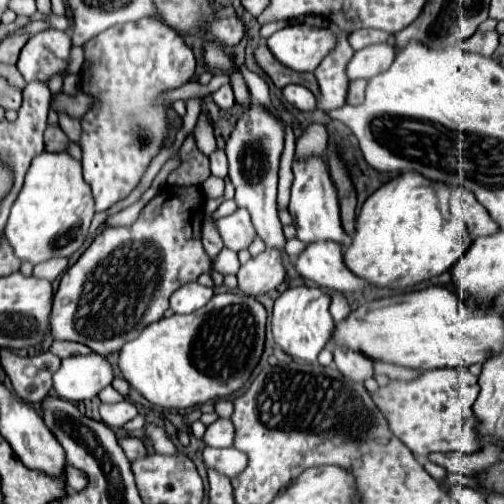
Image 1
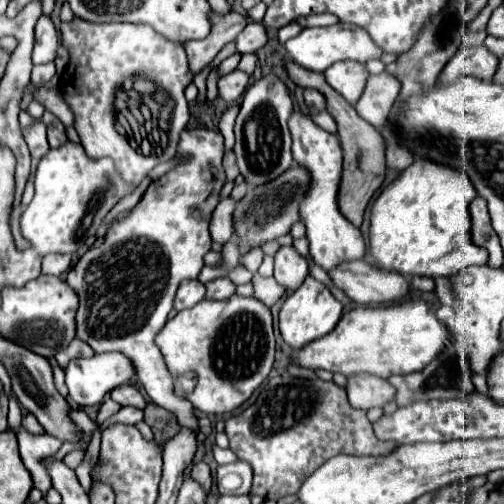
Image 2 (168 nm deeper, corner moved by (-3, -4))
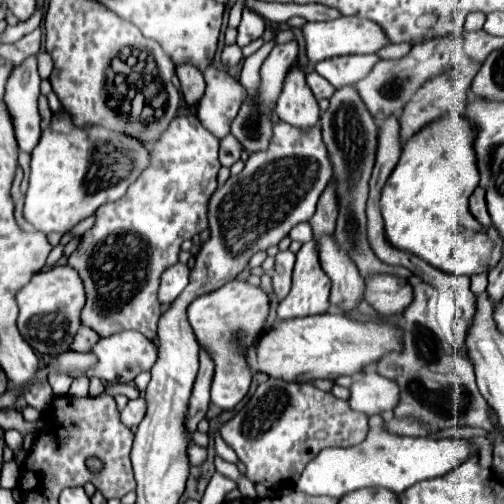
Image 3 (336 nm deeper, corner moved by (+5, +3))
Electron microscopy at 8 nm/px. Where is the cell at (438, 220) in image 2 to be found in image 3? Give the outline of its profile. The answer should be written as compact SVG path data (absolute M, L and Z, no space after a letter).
M452 112L424 126L402 146L402 156L382 188L380 210L388 244L452 274L472 276L496 266L502 240L494 226L482 228L468 210L468 196L478 186L478 180L468 120Z

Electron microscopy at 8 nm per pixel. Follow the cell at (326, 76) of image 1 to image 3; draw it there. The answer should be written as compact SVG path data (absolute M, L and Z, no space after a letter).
M366 54L366 56L340 56L332 60L322 60L314 66L314 70L324 76L336 90L356 84L362 80L372 66L378 62L376 54Z

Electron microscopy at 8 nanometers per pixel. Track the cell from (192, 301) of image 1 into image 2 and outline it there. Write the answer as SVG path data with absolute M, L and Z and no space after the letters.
M186 279L180 283L178 291L176 291L176 299L174 299L174 309L182 311L182 309L190 309L196 303L200 303L204 299L206 287L198 281L198 279Z

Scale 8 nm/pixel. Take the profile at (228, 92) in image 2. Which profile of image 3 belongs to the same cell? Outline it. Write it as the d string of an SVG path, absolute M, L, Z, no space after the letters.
M234 44L234 46L224 46L220 60L222 60L222 66L224 66L224 68L234 68L234 66L238 66L238 64L242 62L242 50L240 50L240 46L238 46L238 44Z

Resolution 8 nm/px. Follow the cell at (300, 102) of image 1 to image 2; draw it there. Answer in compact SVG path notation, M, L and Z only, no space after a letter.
M304 89L304 101L308 107L318 107L320 111L326 109L326 97L316 89Z

